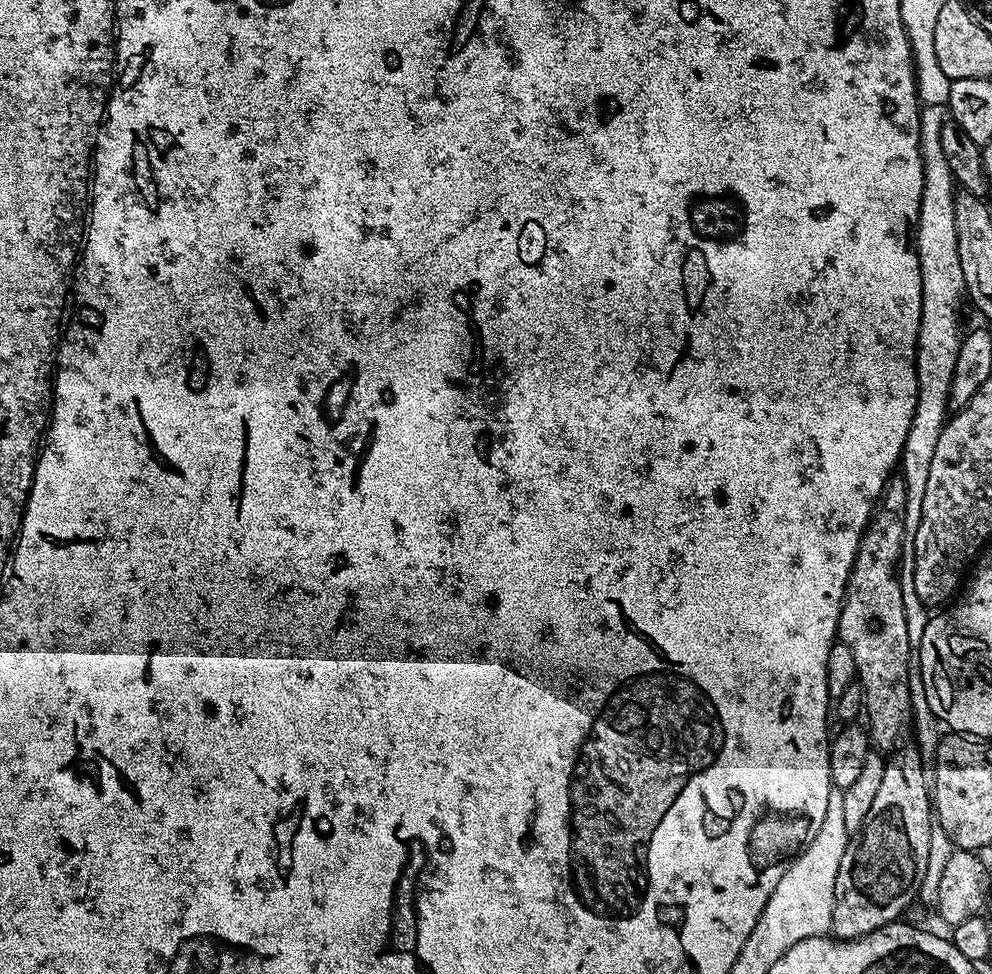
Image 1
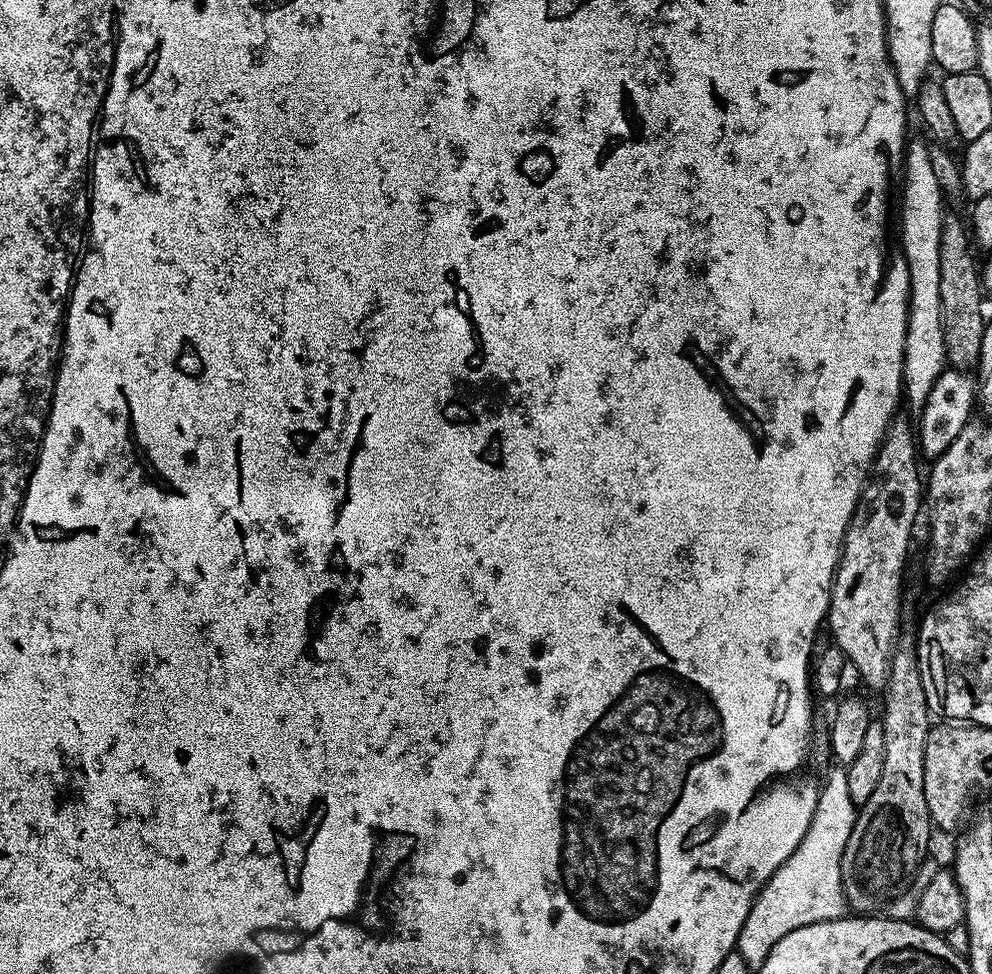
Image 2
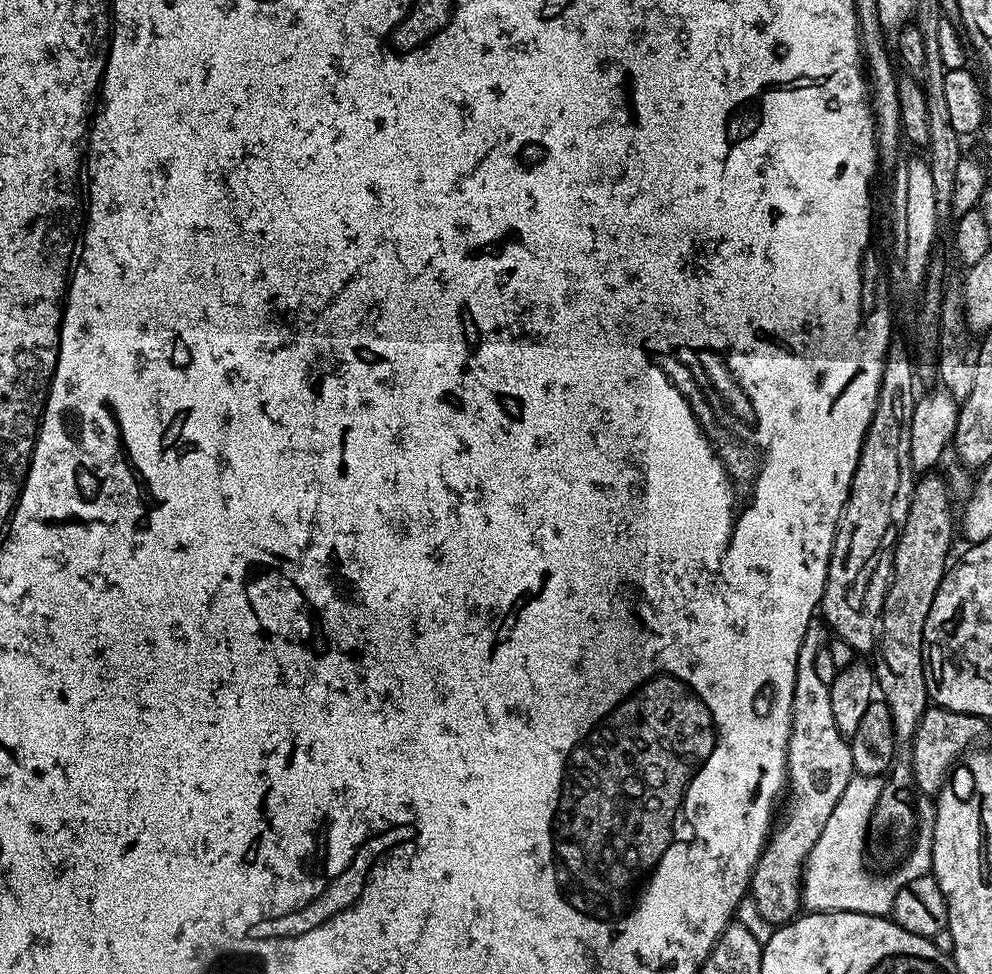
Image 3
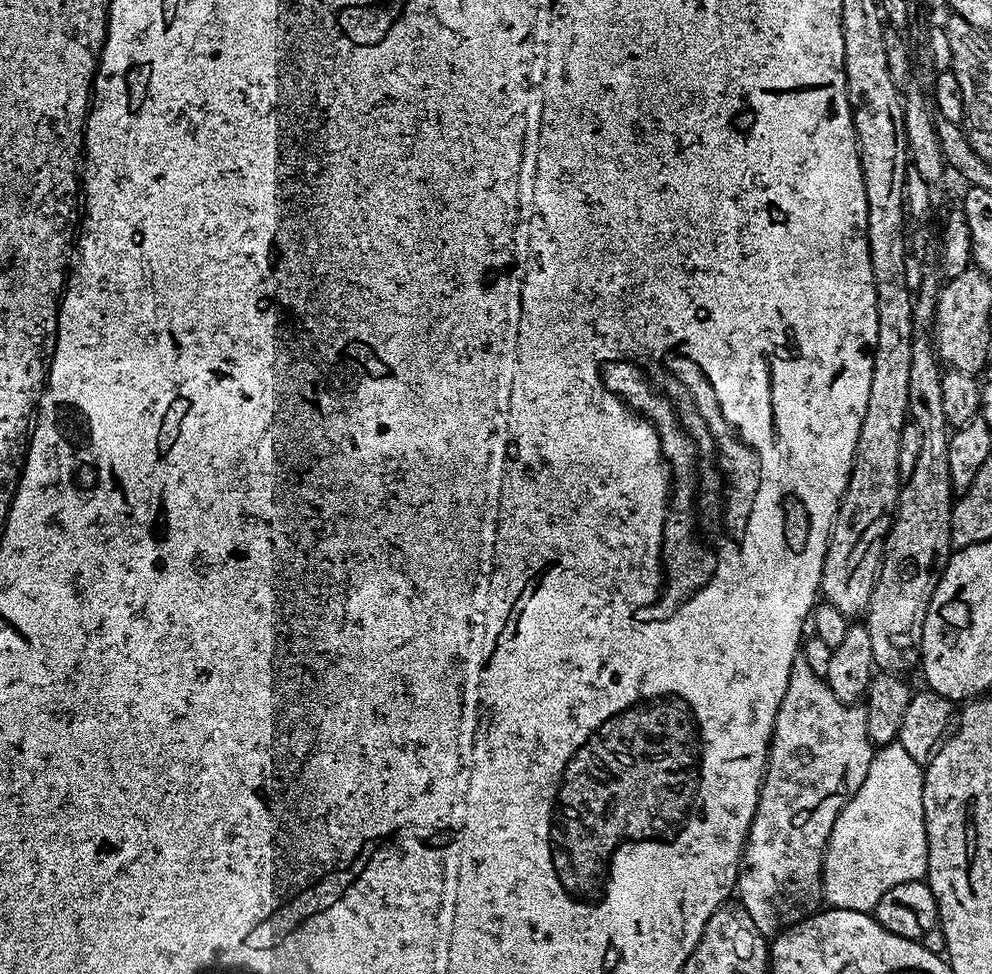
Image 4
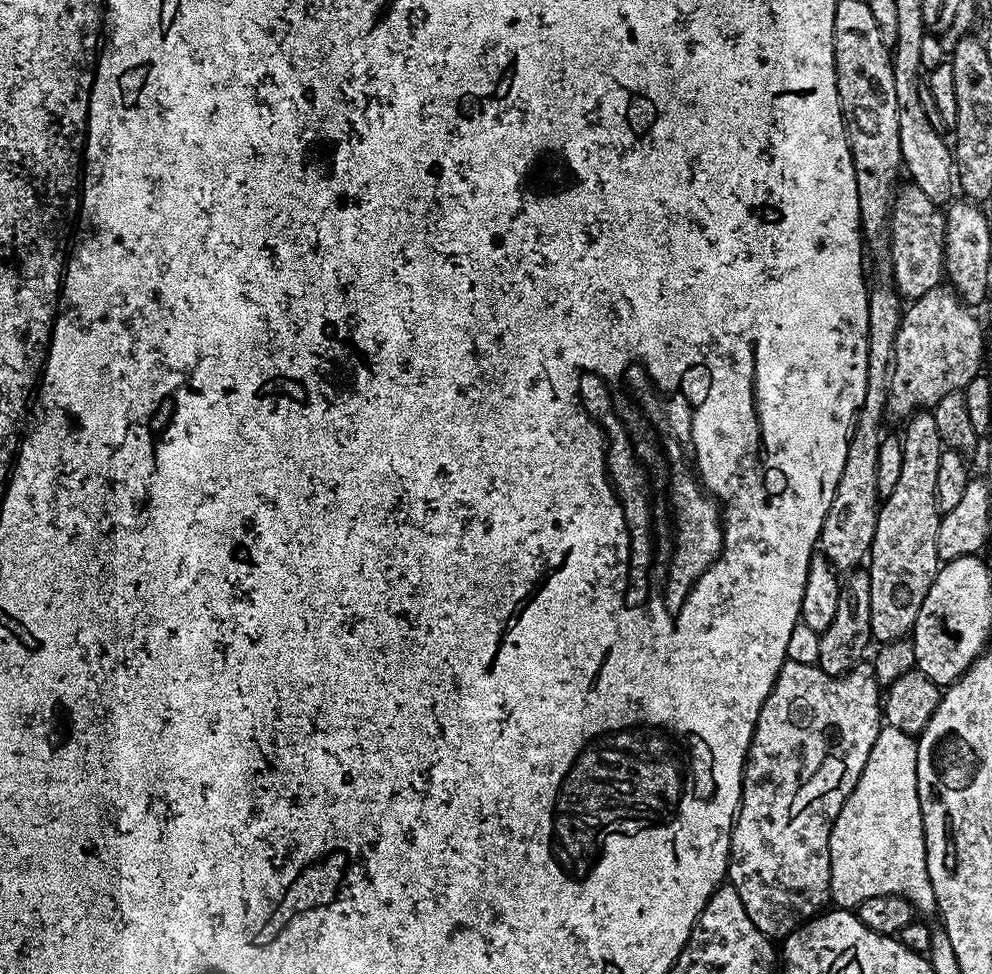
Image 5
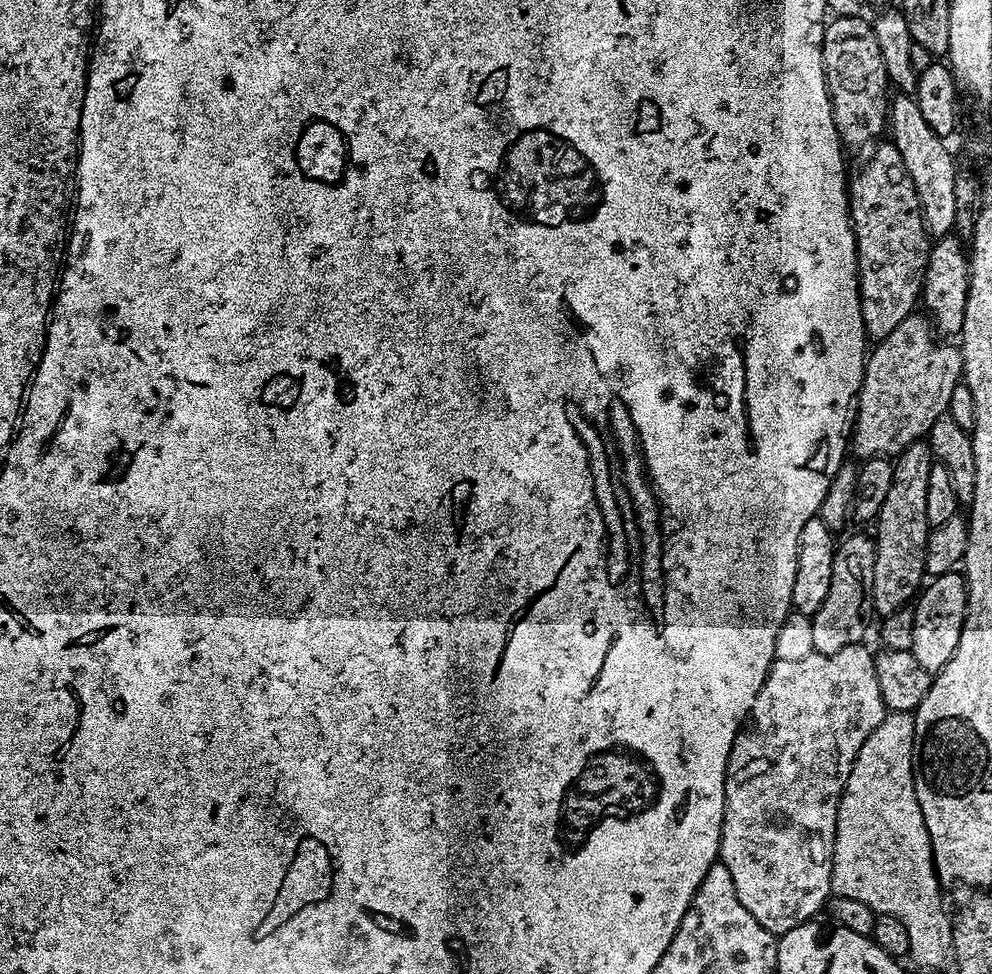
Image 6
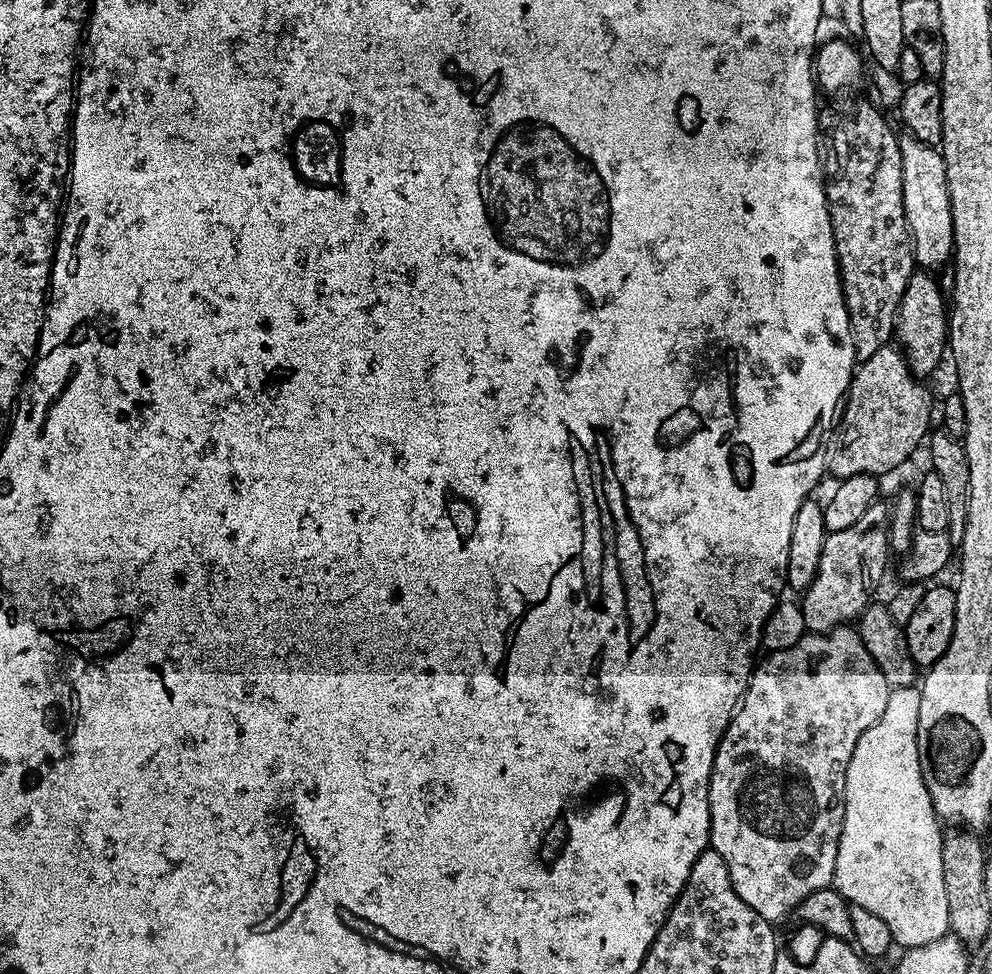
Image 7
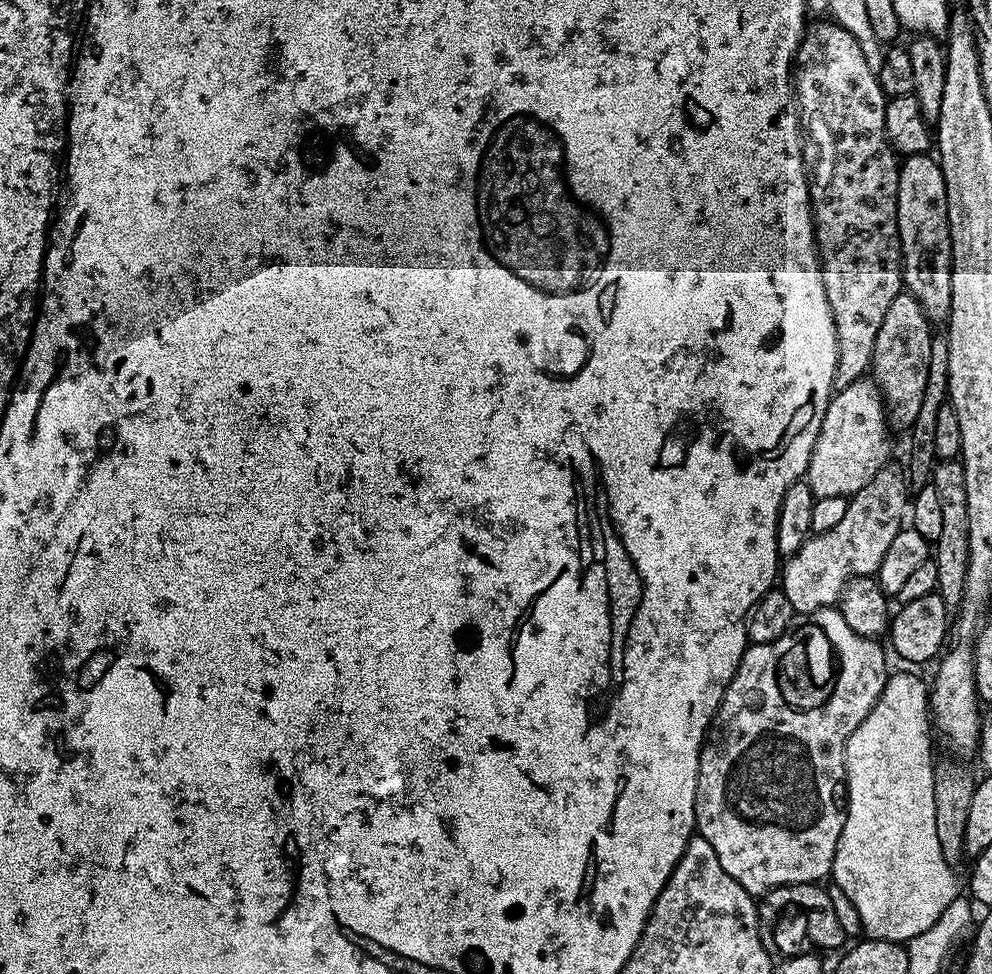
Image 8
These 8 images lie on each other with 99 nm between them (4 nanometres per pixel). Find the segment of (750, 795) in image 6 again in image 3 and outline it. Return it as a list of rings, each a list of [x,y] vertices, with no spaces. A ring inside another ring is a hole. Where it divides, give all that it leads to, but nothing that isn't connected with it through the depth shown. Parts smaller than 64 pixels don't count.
[[[813,618],[806,626],[806,634],[802,638],[802,646],[798,650],[798,662],[794,674],[794,706],[792,707],[792,729],[788,739],[788,782],[786,785],[788,809],[784,817],[771,829],[768,842],[760,851],[756,868],[752,872],[750,898],[762,918],[773,926],[787,924],[801,911],[802,885],[804,883],[804,863],[808,860],[814,842],[818,842],[822,830],[826,830],[826,821],[830,818],[830,810],[838,806],[838,798],[842,798],[842,790],[852,781],[852,745],[849,737],[843,736],[834,722],[834,710],[830,710],[829,685],[818,679],[814,670],[814,658],[818,658],[818,650],[827,645],[830,629],[823,619]]]

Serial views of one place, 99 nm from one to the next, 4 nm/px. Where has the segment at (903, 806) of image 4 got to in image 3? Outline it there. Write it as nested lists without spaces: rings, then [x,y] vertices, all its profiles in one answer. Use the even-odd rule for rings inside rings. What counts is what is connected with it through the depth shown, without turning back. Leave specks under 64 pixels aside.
[[[853,775],[846,790],[842,790],[842,798],[838,798],[838,806],[830,810],[826,830],[822,830],[818,842],[814,842],[814,848],[804,863],[802,904],[808,912],[871,912],[873,916],[884,916],[891,909],[903,884],[931,873],[936,809],[933,801],[928,798],[915,801],[915,835],[900,864],[904,865],[889,876],[875,876],[868,872],[864,865],[864,839],[866,842],[870,836],[869,824],[881,787],[881,777]]]

